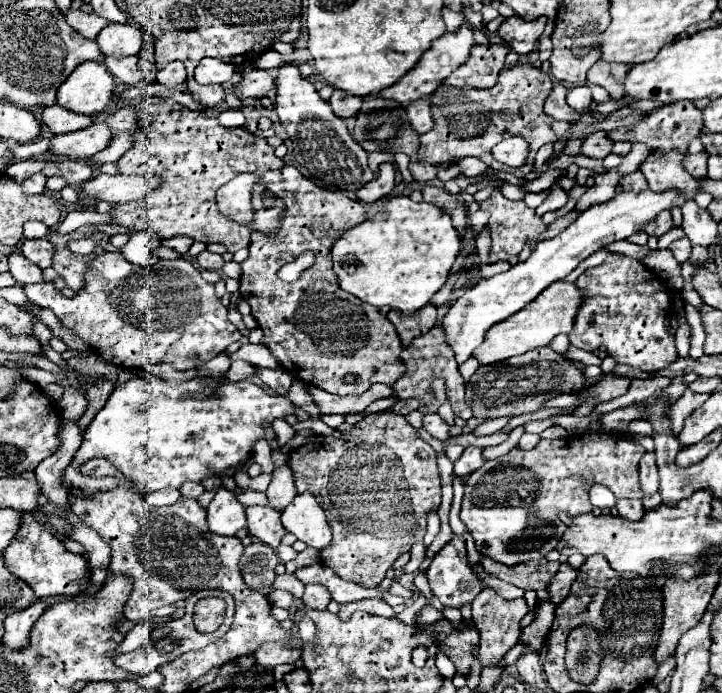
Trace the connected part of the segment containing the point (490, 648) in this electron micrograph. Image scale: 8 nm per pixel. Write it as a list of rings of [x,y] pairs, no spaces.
[[[483,588],[481,594],[473,600],[473,622],[481,634],[479,640],[479,662],[481,666],[499,666],[503,668],[505,662],[505,654],[519,642],[521,636],[521,618],[529,612],[525,598],[517,598],[517,600],[505,600],[501,598],[493,588]]]

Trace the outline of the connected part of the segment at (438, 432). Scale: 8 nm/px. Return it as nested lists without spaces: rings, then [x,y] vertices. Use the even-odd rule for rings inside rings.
[[[425,414],[423,416],[423,426],[427,428],[427,432],[437,438],[437,440],[445,440],[449,438],[449,426],[443,422],[443,418],[439,414]]]

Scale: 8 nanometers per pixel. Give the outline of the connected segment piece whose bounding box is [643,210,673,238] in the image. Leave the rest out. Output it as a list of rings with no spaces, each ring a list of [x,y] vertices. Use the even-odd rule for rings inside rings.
[[[663,210],[661,214],[659,214],[659,218],[655,218],[655,222],[651,222],[649,226],[645,226],[643,228],[643,232],[647,232],[649,236],[663,236],[669,228],[673,226],[673,218],[671,218],[671,212],[669,210]]]

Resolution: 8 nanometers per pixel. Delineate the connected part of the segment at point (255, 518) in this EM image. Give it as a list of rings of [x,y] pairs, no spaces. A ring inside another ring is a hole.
[[[249,506],[247,508],[247,530],[261,542],[277,548],[285,528],[281,524],[281,512],[271,506]]]

